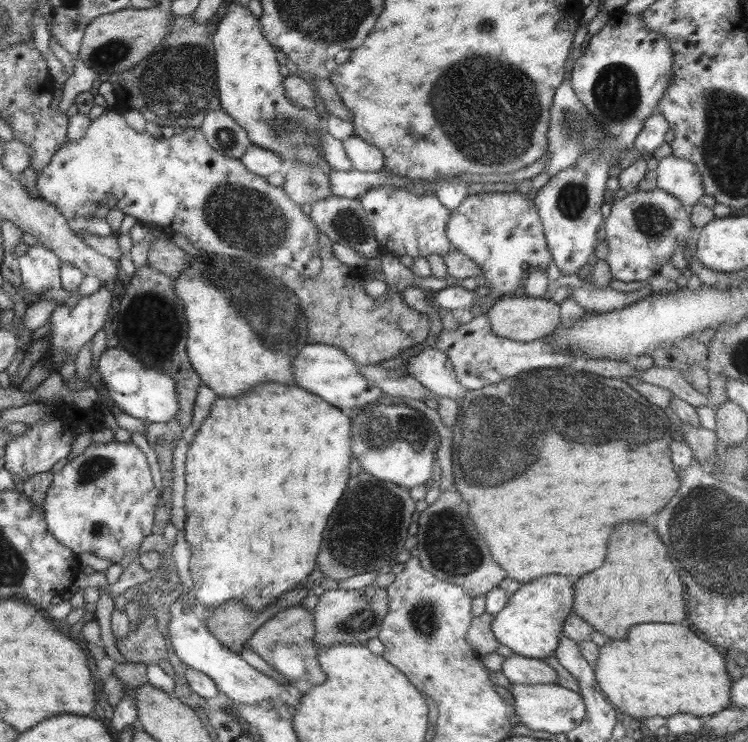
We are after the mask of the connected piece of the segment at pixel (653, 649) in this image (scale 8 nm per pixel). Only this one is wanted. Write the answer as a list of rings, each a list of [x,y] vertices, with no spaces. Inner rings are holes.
[[[637,624],[631,626],[627,630],[627,638],[625,640],[611,640],[607,642],[605,646],[598,648],[597,658],[595,658],[595,666],[593,667],[594,677],[596,680],[597,689],[606,698],[613,708],[617,708],[623,715],[631,716],[633,719],[639,718],[651,718],[659,716],[666,719],[671,714],[691,714],[695,717],[712,716],[719,713],[726,707],[729,707],[729,690],[732,683],[732,679],[729,678],[729,674],[725,671],[725,662],[723,662],[723,656],[713,648],[709,646],[707,642],[699,640],[691,630],[679,626],[679,624]]]

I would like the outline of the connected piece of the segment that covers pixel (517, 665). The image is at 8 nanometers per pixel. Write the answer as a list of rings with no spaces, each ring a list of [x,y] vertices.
[[[513,654],[503,657],[501,671],[510,684],[555,684],[557,673],[541,659]]]

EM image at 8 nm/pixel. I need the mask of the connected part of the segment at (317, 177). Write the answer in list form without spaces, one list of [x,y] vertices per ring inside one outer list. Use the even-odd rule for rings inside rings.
[[[291,163],[284,177],[281,189],[295,204],[313,204],[331,195],[328,176],[317,166]]]

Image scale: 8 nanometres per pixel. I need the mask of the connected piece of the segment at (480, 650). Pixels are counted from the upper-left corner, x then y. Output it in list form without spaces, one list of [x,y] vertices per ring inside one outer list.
[[[479,611],[474,613],[471,622],[469,622],[469,628],[467,628],[464,638],[471,650],[474,650],[478,656],[495,652],[495,649],[499,647],[490,629],[493,617],[492,614]]]

